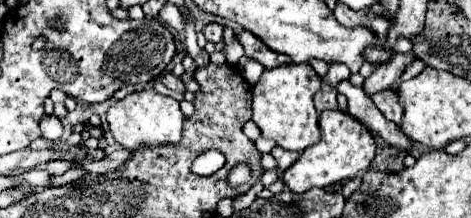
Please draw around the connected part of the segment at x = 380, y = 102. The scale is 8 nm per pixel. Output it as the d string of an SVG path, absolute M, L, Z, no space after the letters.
M384 89L382 93L374 93L374 97L370 97L370 99L376 103L376 107L382 111L382 115L388 121L400 125L402 107L398 105L398 97L396 97L396 93L392 89Z

